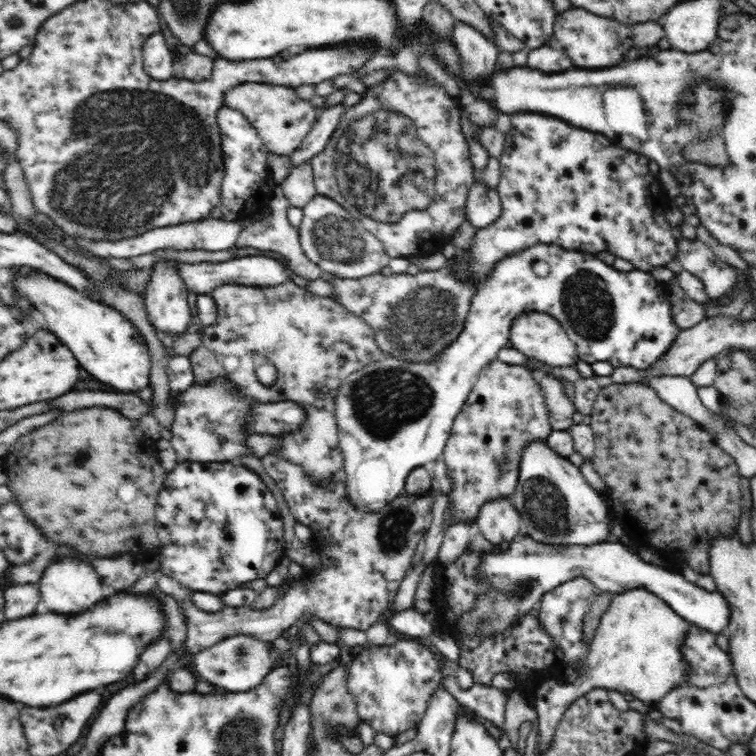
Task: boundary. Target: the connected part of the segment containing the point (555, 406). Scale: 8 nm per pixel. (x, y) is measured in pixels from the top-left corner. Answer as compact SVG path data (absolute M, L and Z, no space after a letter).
M536 366L528 368L537 379L543 392L544 402L549 412L550 426L553 430L568 430L572 426L572 415L576 412L575 403L572 403L564 391L564 384L553 374L544 372Z

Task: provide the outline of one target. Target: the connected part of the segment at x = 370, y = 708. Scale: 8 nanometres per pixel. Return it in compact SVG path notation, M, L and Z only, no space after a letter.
M417 640L396 641L390 646L367 646L359 654L351 656L347 686L356 700L360 721L370 724L374 732L383 732L392 738L411 728L418 728L432 695L435 694L442 680L442 672L434 656L435 654L426 645Z

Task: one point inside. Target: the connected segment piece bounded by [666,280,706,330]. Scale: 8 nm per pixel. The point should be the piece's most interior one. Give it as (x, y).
(686, 312)

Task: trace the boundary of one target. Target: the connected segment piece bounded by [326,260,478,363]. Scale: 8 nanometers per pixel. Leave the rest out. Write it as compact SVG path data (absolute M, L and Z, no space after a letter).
M448 260L447 265L434 272L418 272L416 276L410 274L392 274L392 276L376 273L359 279L338 278L326 280L332 284L330 297L346 307L352 314L363 318L372 328L374 337L383 354L400 357L408 363L423 363L437 359L444 347L452 344L460 332L464 330L463 322L467 317L471 296L477 289L478 282L467 279L456 279L452 273L454 260Z

